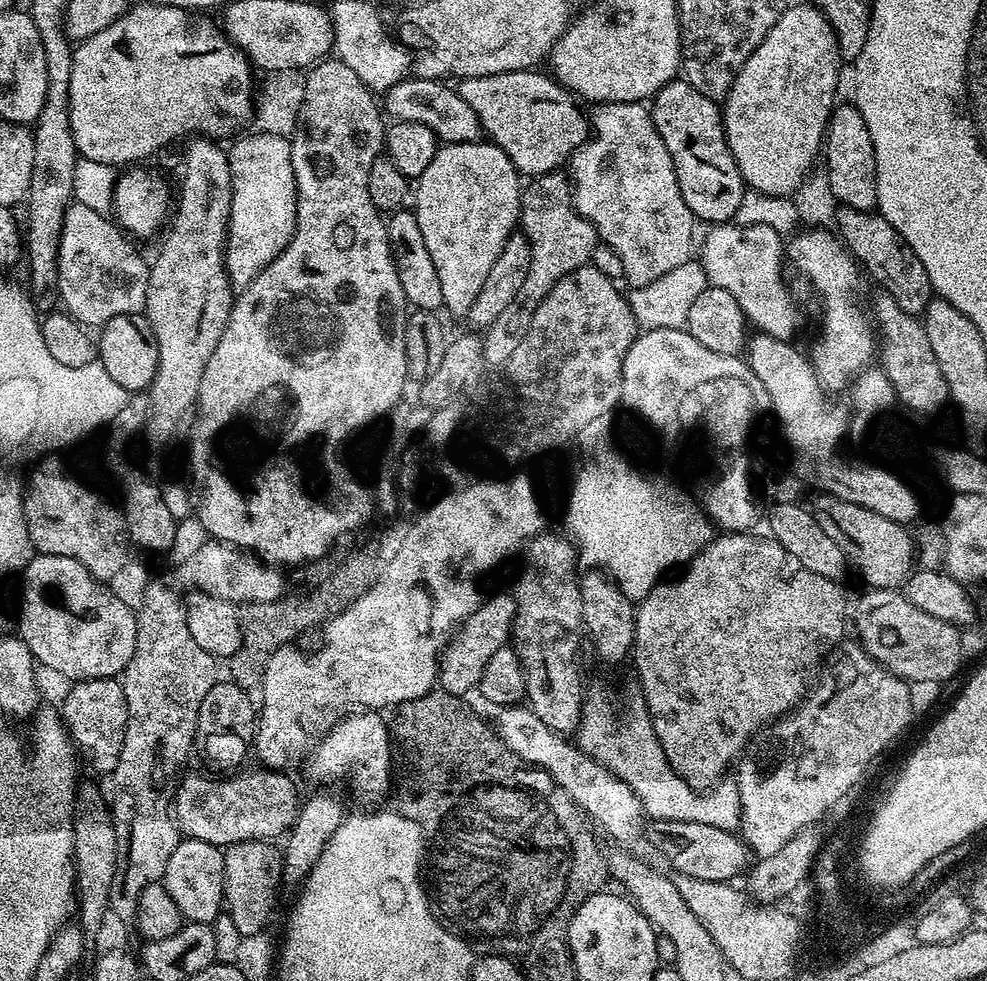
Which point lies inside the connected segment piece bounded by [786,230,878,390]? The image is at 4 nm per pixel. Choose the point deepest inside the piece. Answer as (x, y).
(847, 345)

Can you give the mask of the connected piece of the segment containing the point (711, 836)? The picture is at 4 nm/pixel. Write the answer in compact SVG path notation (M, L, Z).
M652 820L648 836L656 847L656 852L676 871L677 877L688 876L691 879L702 879L703 882L735 881L735 876L740 871L743 873L750 864L748 845L740 839L735 831L727 832L718 826L710 826L706 822L694 822L693 820Z

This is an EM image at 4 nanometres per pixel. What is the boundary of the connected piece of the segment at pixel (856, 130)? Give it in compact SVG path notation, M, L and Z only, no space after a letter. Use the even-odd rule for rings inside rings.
M837 103L828 117L826 143L822 148L823 159L828 159L826 173L837 205L854 210L873 211L876 208L876 159L874 158L874 142L870 142L870 130L866 130L866 118L857 110L855 103Z

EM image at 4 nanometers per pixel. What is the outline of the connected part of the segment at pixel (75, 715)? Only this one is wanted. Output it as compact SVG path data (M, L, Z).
M107 676L93 680L78 680L64 696L64 705L58 708L58 715L64 721L68 737L72 739L75 751L96 772L111 774L118 766L118 754L126 738L128 707L123 683L119 679Z

